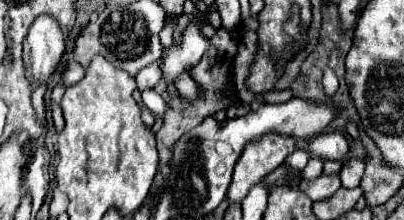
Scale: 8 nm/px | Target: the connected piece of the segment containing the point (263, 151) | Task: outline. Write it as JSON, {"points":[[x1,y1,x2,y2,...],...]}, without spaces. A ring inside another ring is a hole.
{"points":[[267,133,259,141,249,143,237,159,233,179,227,191,229,203,241,203,249,187,261,181,267,173,275,171,283,163,283,159,293,151,295,139,277,133]]}

